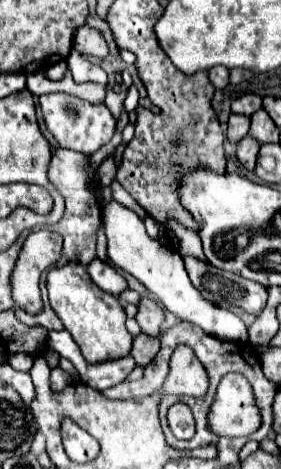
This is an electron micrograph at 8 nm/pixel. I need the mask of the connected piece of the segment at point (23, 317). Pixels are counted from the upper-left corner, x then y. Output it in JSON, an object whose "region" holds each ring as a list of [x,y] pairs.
{"region":[[[46,273],[42,277],[42,281],[40,281],[40,289],[42,289],[42,299],[44,299],[44,311],[38,313],[38,315],[26,315],[24,311],[20,311],[20,321],[24,325],[28,325],[28,327],[42,325],[48,331],[60,331],[60,329],[64,329],[62,321],[56,317],[56,313],[52,311],[52,307],[48,303],[48,295],[46,295]]]}

